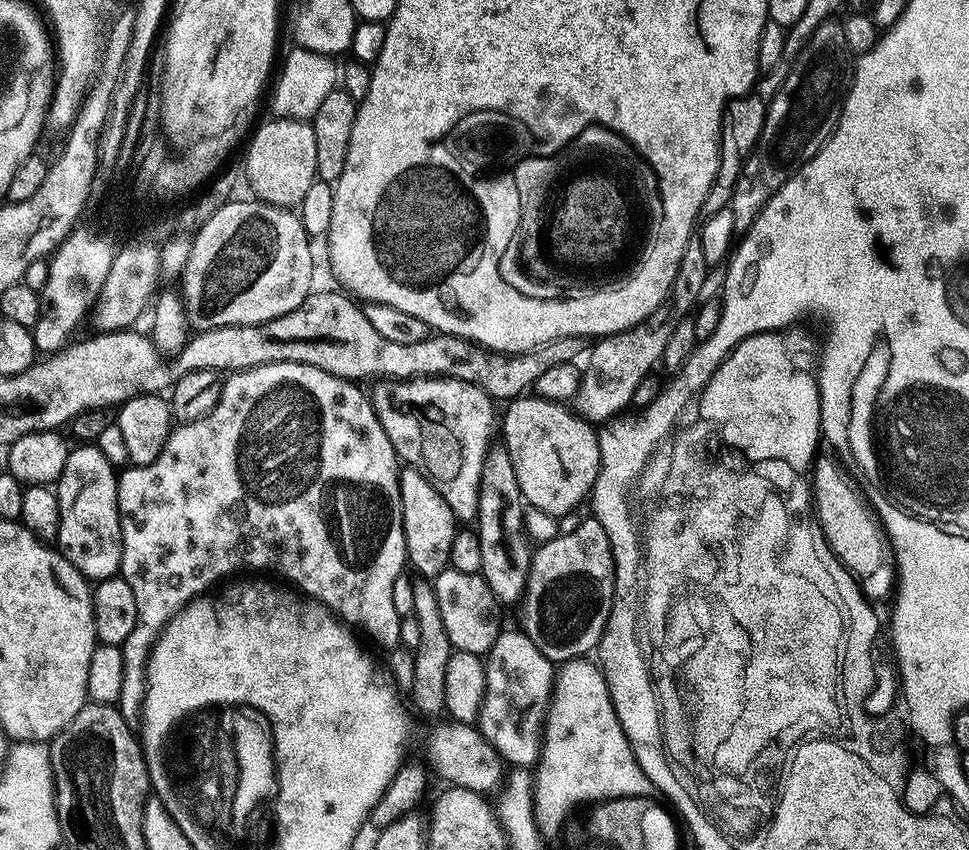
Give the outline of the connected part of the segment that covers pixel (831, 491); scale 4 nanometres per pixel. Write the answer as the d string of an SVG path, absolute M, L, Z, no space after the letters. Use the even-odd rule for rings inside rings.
M821 474L815 477L814 492L816 513L822 514L822 528L828 534L834 554L838 558L842 556L848 568L857 568L858 572L866 574L870 572L870 578L874 578L878 570L886 568L886 562L892 562L892 554L898 549L894 547L894 538L890 536L883 515L879 514L879 509L876 508L876 500L870 495L870 490L866 486L854 486L847 474L831 476ZM838 488L840 490L846 488L846 493L842 490L842 498L832 498L838 496Z

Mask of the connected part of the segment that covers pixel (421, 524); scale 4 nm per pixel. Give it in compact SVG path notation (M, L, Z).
M411 466L405 467L401 471L400 497L404 506L404 547L407 559L411 563L413 560L423 577L435 578L441 576L445 568L449 567L452 558L452 547L458 531L458 521L455 514L446 502L446 498L442 498L442 494L429 482L428 477Z

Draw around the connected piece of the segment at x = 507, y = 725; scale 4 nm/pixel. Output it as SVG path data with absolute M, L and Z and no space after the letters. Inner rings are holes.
M523 630L501 631L486 654L486 690L478 731L495 752L512 766L535 765L542 743L542 725L552 694L554 664L530 642Z

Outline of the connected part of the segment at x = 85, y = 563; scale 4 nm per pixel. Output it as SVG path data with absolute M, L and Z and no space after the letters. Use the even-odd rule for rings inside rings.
M76 447L69 451L54 488L60 507L60 529L55 543L58 551L81 574L89 581L99 582L120 572L120 559L124 553L124 532L120 529L118 472L100 453L99 447Z

